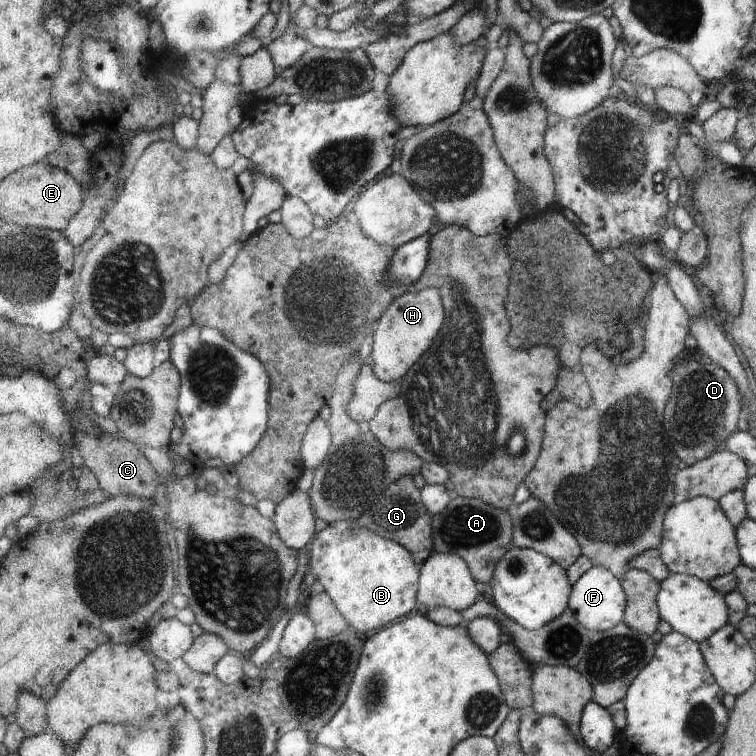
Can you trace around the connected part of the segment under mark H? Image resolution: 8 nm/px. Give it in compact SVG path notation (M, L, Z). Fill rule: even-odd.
M437 288L410 290L397 297L382 314L372 338L373 370L382 382L400 381L429 350L444 324L445 309Z

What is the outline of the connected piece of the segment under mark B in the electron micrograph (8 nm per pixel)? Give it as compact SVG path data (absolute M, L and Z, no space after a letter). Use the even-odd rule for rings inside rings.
M324 524L315 533L308 547L308 555L308 570L322 583L324 590L330 594L330 598L336 603L344 618L360 632L386 626L396 618L408 614L416 606L416 588L420 588L418 566L410 550L394 539L350 524L348 528L342 525Z

